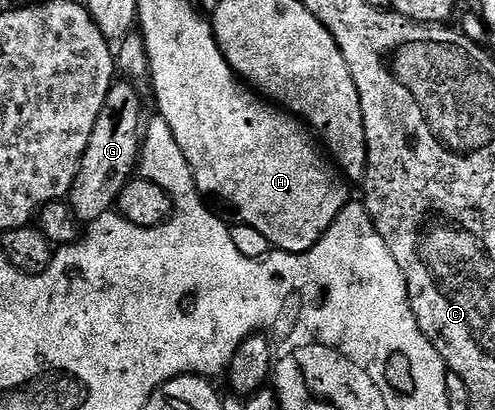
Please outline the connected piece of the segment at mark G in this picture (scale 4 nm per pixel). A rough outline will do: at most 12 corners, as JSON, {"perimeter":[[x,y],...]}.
{"perimeter":[[115,82],[92,126],[70,211],[117,205],[139,167],[142,100]]}

